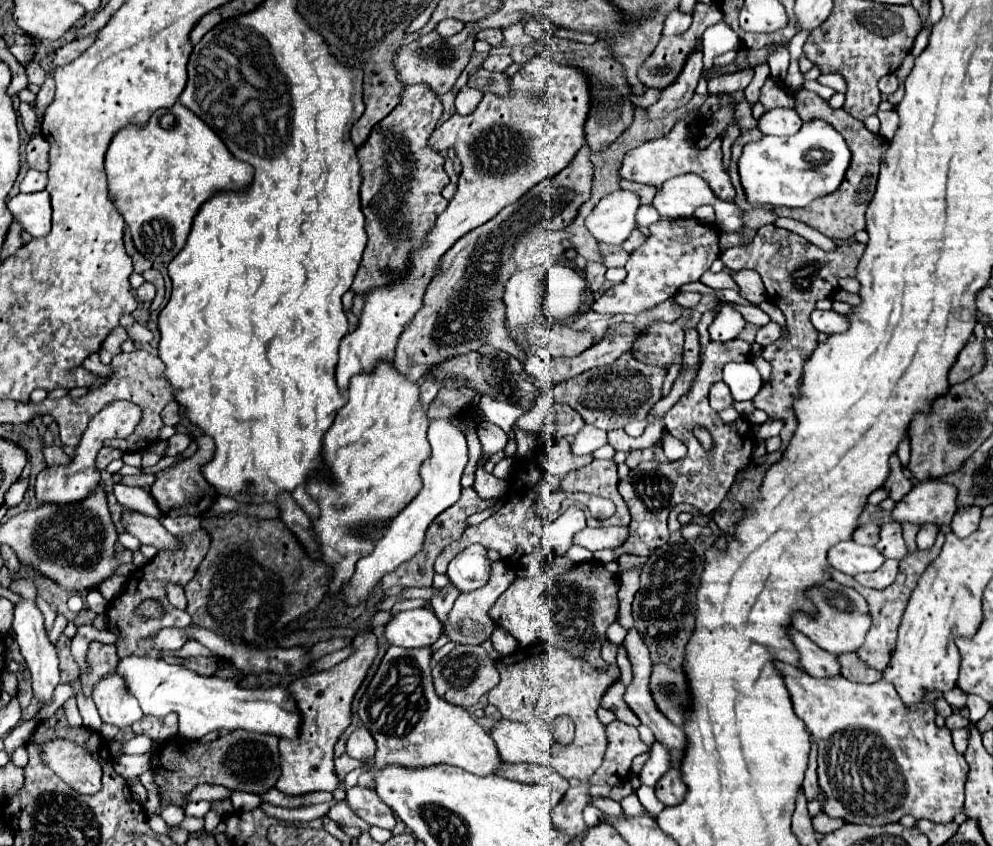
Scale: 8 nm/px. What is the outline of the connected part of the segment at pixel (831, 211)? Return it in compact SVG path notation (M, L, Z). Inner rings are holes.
M799 90L795 94L795 110L799 112L803 122L825 120L827 124L837 128L843 134L843 138L847 140L847 144L849 144L849 148L853 152L853 160L851 160L851 166L849 166L849 170L845 174L845 180L843 180L843 184L839 186L837 192L833 192L833 194L829 194L825 198L819 198L819 200L811 202L805 208L773 208L773 214L795 218L795 220L819 230L821 234L829 236L831 240L851 240L857 232L865 230L865 210L867 210L867 206L869 206L869 202L871 202L871 198L875 194L875 186L877 186L877 178L879 178L879 166L881 166L881 156L889 148L889 142L883 136L869 132L861 120L855 120L843 108L839 108L839 110L831 108L815 92Z

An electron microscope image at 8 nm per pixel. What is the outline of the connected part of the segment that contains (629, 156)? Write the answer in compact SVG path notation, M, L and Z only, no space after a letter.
M693 110L693 112L687 112L675 126L669 134L665 134L663 138L657 138L657 140L647 140L643 142L641 146L629 150L621 162L621 168L619 168L619 176L625 178L625 180L633 180L633 182L641 182L641 184L647 184L647 186L661 186L661 182L669 180L669 178L675 178L675 176L681 176L681 174L687 174L687 172L693 172L697 176L701 176L713 190L713 194L719 198L719 200L725 200L725 202L733 202L735 198L735 188L729 180L729 174L723 170L723 164L721 164L721 140L713 140L707 148L697 148L697 140L691 138L693 130L699 128L699 122L697 122L697 116L699 116L699 110Z

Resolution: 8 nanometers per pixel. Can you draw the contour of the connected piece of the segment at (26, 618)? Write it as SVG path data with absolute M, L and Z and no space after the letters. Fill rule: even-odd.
M15 576L9 584L9 590L19 594L19 602L15 604L15 616L13 616L13 630L15 630L15 640L21 648L21 654L33 674L33 694L41 700L41 704L47 704L51 700L53 688L59 684L59 660L57 660L57 652L55 646L49 642L47 632L43 628L43 614L37 608L37 586L31 578L23 578L23 576Z

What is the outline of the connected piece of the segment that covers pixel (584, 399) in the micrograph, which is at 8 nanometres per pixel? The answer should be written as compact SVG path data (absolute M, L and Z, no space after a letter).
M625 352L623 360L625 374L607 374L601 376L599 370L583 372L575 378L569 378L555 388L555 402L569 404L575 408L585 422L591 422L593 426L601 430L615 430L615 426L621 426L623 422L633 422L633 420L645 420L649 416L649 410L663 398L661 388L667 376L667 370L663 366L649 366L637 362L633 354Z

